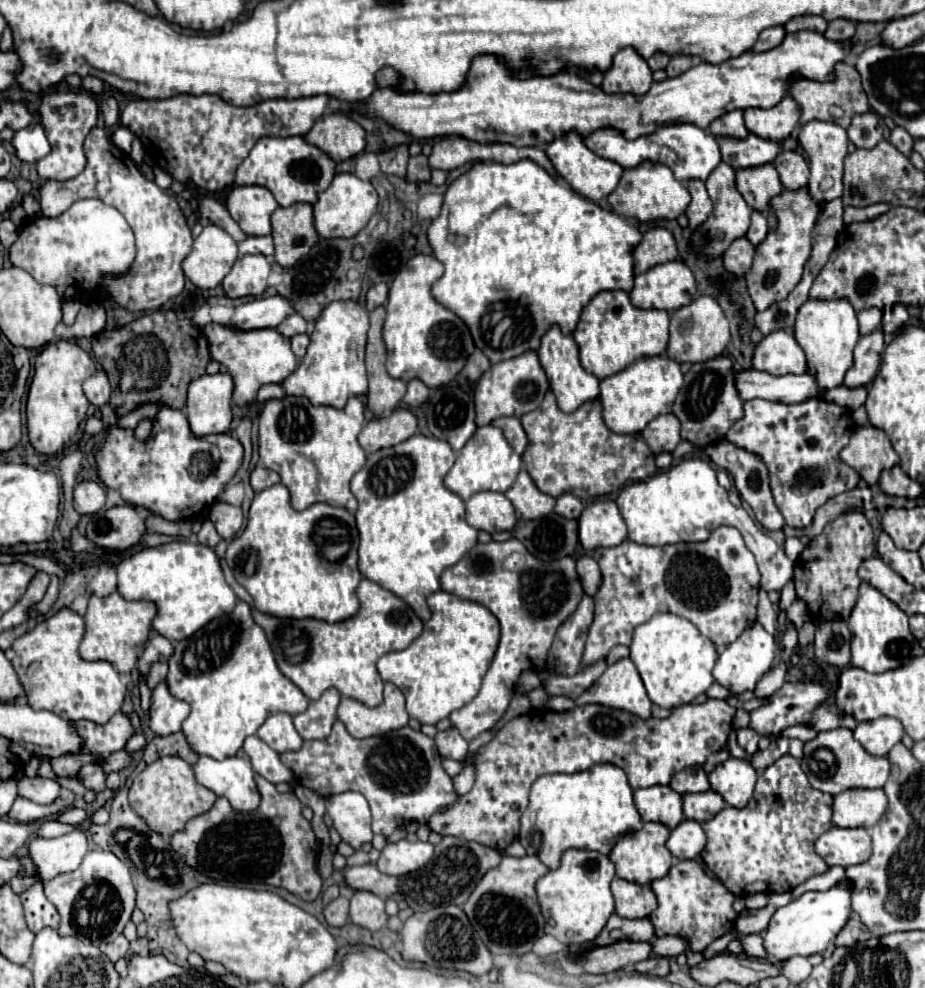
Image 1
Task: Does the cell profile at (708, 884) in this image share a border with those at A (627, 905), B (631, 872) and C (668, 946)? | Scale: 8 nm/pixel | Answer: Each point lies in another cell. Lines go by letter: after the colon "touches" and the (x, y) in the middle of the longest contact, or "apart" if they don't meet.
A: touches (656, 901)
B: touches (664, 875)
C: touches (675, 936)

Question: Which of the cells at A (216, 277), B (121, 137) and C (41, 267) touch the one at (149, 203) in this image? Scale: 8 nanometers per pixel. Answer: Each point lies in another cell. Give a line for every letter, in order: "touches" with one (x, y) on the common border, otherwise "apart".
A: touches (183, 258)
B: touches (116, 145)
C: touches (125, 221)

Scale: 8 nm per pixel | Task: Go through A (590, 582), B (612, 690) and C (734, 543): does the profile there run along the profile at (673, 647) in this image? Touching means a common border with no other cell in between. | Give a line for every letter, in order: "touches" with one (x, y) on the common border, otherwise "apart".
A: apart
B: touches (641, 679)
C: touches (681, 617)

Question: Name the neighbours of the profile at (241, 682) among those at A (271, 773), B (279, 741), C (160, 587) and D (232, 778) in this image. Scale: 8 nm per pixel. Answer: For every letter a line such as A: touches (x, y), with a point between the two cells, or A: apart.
A: touches (245, 739)
B: touches (270, 715)
C: touches (209, 622)
D: touches (215, 758)

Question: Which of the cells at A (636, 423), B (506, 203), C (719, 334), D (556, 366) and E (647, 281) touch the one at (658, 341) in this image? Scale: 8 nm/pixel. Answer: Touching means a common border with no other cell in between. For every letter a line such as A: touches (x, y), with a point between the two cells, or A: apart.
A: touches (631, 365)
B: touches (591, 298)
C: touches (668, 334)
D: touches (580, 361)
E: touches (646, 309)

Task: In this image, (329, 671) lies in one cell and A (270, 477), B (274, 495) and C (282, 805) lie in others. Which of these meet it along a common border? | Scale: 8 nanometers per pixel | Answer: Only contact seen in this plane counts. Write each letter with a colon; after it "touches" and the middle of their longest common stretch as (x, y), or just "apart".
A: apart
B: touches (301, 618)
C: apart

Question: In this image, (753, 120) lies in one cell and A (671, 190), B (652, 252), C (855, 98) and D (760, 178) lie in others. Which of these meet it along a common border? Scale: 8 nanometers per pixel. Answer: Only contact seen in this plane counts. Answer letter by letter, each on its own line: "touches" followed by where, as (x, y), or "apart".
A: apart
B: apart
C: touches (799, 107)
D: apart

